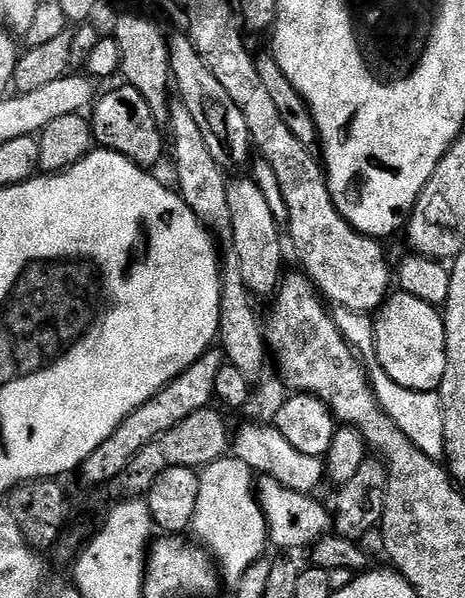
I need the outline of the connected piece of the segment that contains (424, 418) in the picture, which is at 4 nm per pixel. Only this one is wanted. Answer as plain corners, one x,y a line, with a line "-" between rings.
334,306
331,314
339,333
348,341
349,346
361,356
361,361
369,372
369,380
373,386
373,392
377,403
385,410
387,417
407,433
411,445
419,449
419,453
427,453
427,457
438,461
444,460
445,442
443,441
443,405
437,391
415,392
397,385
387,375
377,359
376,353
376,329
374,320
364,311
352,311
346,307

